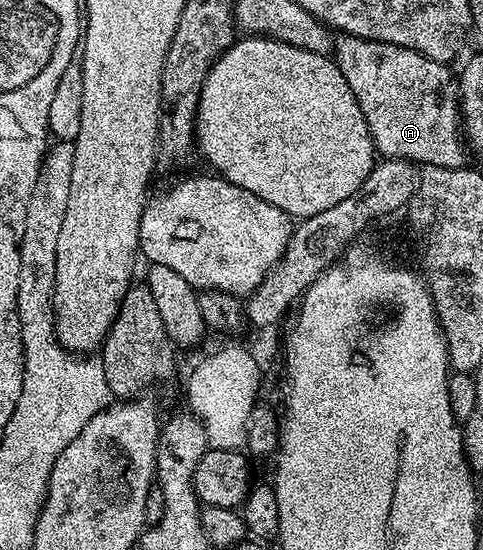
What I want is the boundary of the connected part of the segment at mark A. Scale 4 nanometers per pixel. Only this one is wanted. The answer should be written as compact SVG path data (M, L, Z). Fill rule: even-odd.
M346 33L335 37L332 56L358 100L379 155L390 160L403 158L405 162L445 166L448 170L465 165L460 91L445 63L435 62L417 50L366 41Z

